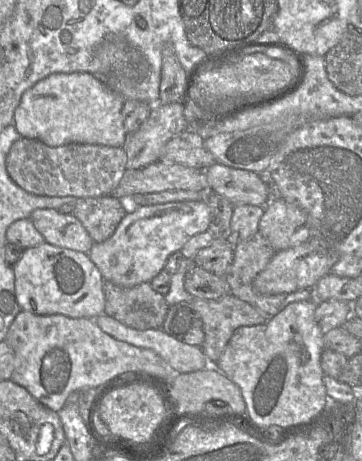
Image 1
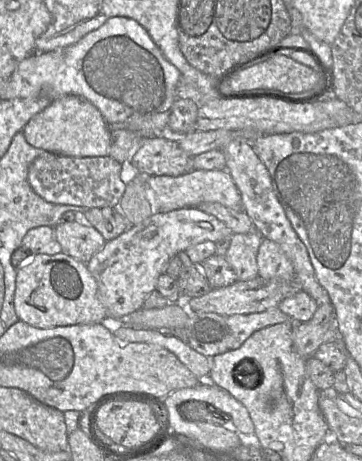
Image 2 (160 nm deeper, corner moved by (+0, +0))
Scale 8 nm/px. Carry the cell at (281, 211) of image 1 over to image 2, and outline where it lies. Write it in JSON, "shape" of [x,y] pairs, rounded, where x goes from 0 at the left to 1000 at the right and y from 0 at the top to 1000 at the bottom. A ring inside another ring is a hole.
{"shape":[[[727,516],[710,551],[713,597],[729,605],[809,607],[807,568],[760,525]]]}

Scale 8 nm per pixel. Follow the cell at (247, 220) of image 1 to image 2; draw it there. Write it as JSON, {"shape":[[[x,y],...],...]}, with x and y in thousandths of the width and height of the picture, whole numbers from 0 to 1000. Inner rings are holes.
{"shape":[[[710,497],[707,503],[641,508],[622,560],[649,588],[655,607],[682,610],[713,599],[710,551],[724,521]]]}

